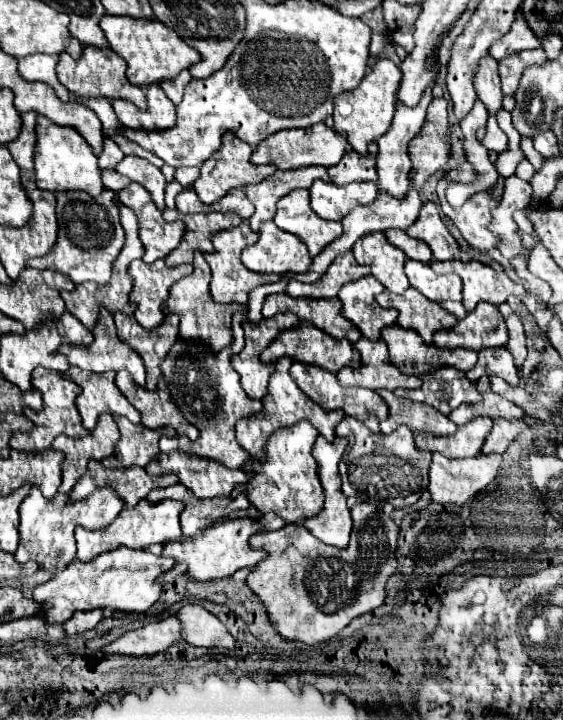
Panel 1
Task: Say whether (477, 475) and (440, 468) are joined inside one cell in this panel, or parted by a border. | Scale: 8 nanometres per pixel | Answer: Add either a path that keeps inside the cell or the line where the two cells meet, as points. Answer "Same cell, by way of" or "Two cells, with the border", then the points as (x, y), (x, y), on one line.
Same cell, by way of (471, 472), (455, 482)

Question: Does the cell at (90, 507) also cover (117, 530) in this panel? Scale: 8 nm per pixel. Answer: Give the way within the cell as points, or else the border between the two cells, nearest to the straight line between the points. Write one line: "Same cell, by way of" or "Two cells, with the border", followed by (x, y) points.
Two cells, with the border (76, 559), (76, 538), (74, 535), (76, 527), (82, 525), (83, 528), (91, 531), (109, 526), (125, 507)

